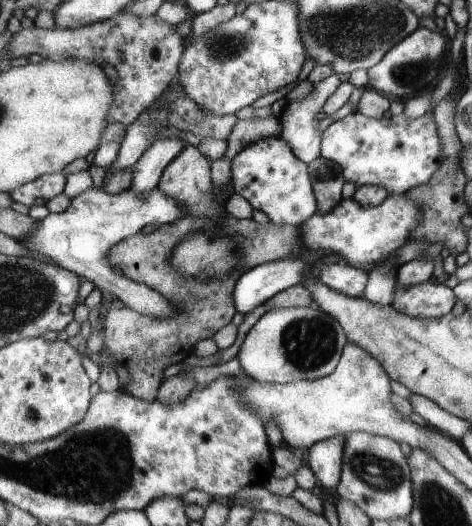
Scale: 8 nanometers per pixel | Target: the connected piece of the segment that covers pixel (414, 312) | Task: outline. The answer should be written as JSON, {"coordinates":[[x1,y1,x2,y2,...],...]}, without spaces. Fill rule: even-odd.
{"coordinates":[[420,282,408,288,394,288,392,306,412,318,439,318,455,303,455,294,443,283]]}

